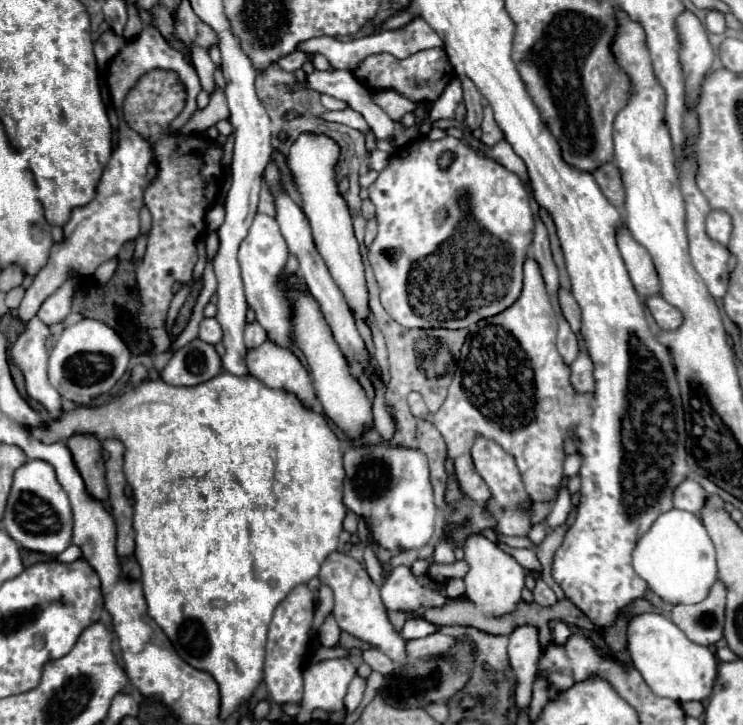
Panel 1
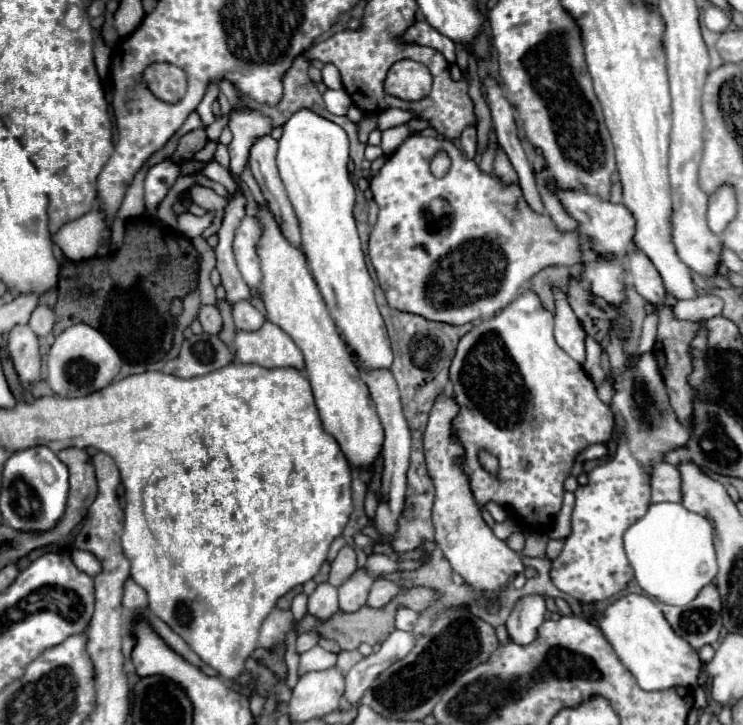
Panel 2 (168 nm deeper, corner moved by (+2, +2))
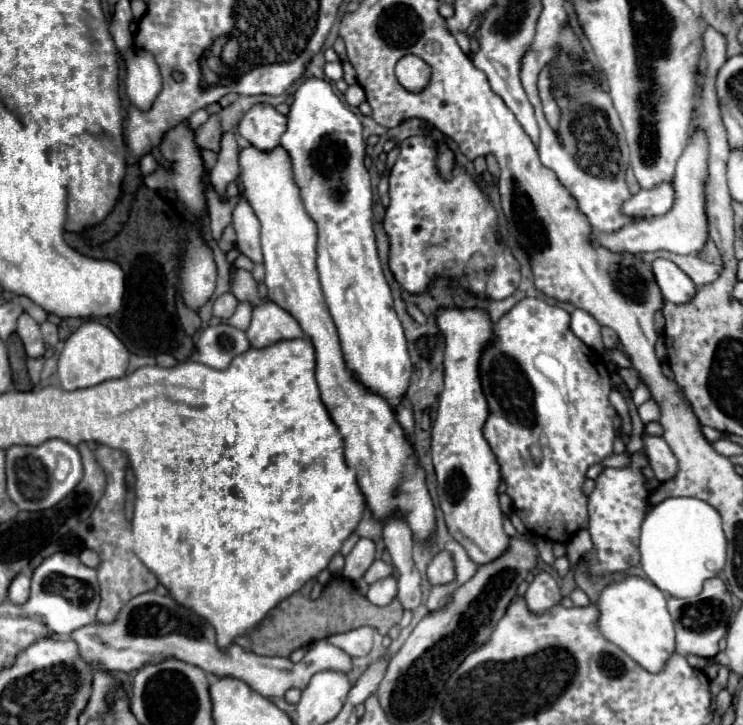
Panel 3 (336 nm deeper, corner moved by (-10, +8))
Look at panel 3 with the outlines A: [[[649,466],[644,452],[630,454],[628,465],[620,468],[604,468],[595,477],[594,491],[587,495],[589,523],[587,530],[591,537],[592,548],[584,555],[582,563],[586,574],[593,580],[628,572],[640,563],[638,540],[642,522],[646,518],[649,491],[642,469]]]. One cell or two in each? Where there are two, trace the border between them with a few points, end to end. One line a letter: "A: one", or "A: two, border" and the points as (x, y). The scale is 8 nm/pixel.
A: one

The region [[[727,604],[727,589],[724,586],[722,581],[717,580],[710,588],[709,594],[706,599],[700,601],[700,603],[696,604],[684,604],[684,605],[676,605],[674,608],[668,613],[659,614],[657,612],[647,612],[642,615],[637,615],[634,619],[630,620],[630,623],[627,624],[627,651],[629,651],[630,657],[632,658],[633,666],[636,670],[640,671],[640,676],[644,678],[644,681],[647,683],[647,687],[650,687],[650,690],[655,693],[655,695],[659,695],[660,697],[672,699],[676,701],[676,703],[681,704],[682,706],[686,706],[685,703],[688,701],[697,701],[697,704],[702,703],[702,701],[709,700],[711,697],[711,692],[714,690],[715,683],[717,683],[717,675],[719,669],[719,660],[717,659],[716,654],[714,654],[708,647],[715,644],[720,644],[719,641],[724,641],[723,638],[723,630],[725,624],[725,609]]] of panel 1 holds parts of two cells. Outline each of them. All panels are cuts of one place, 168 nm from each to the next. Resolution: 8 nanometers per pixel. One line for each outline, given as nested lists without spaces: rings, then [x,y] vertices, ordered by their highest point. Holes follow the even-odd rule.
[[[717,580],[706,599],[694,605],[676,605],[668,612],[668,616],[693,643],[718,645],[719,641],[724,641],[726,604],[727,589],[722,581]]]
[[[643,613],[635,616],[627,624],[627,651],[632,658],[633,666],[640,671],[640,676],[646,681],[647,687],[650,687],[655,695],[672,699],[682,706],[686,706],[685,703],[688,703],[688,701],[697,701],[697,704],[700,704],[711,697],[711,692],[713,692],[715,683],[717,683],[720,661],[708,647],[690,641],[684,635],[684,632],[672,622],[668,613]]]

